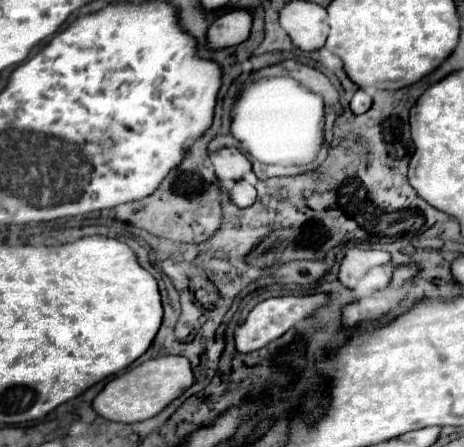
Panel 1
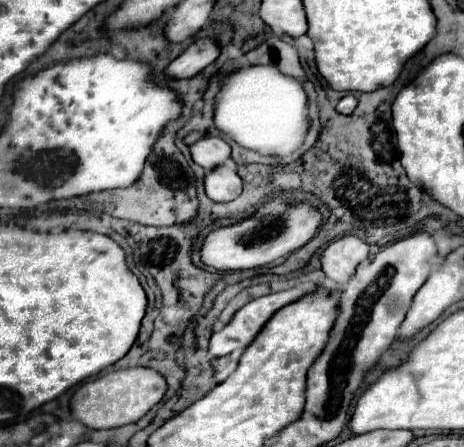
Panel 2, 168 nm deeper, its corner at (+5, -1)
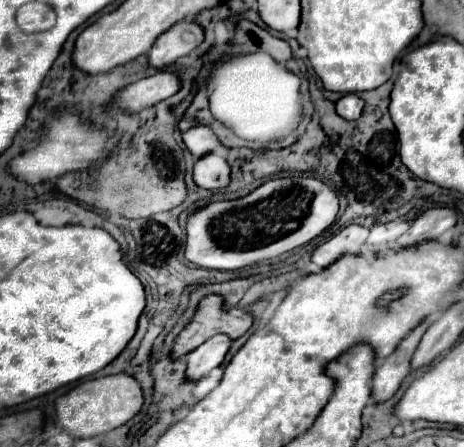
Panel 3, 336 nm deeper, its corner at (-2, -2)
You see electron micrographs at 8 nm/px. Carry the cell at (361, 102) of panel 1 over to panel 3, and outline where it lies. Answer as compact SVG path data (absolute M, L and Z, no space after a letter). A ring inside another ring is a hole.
M347 94L335 104L335 108L337 108L339 116L343 116L347 120L357 120L363 110L363 100L357 94Z

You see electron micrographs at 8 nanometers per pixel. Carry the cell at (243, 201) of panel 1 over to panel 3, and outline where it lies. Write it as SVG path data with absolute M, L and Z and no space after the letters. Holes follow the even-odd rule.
M211 152L207 158L199 158L193 174L197 186L207 190L223 190L231 182L231 166L221 152Z

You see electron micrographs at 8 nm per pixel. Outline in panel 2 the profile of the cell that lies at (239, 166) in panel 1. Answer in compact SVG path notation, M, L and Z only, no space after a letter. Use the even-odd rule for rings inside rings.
M206 135L190 145L190 155L194 163L204 167L206 171L230 161L230 145L222 137Z

